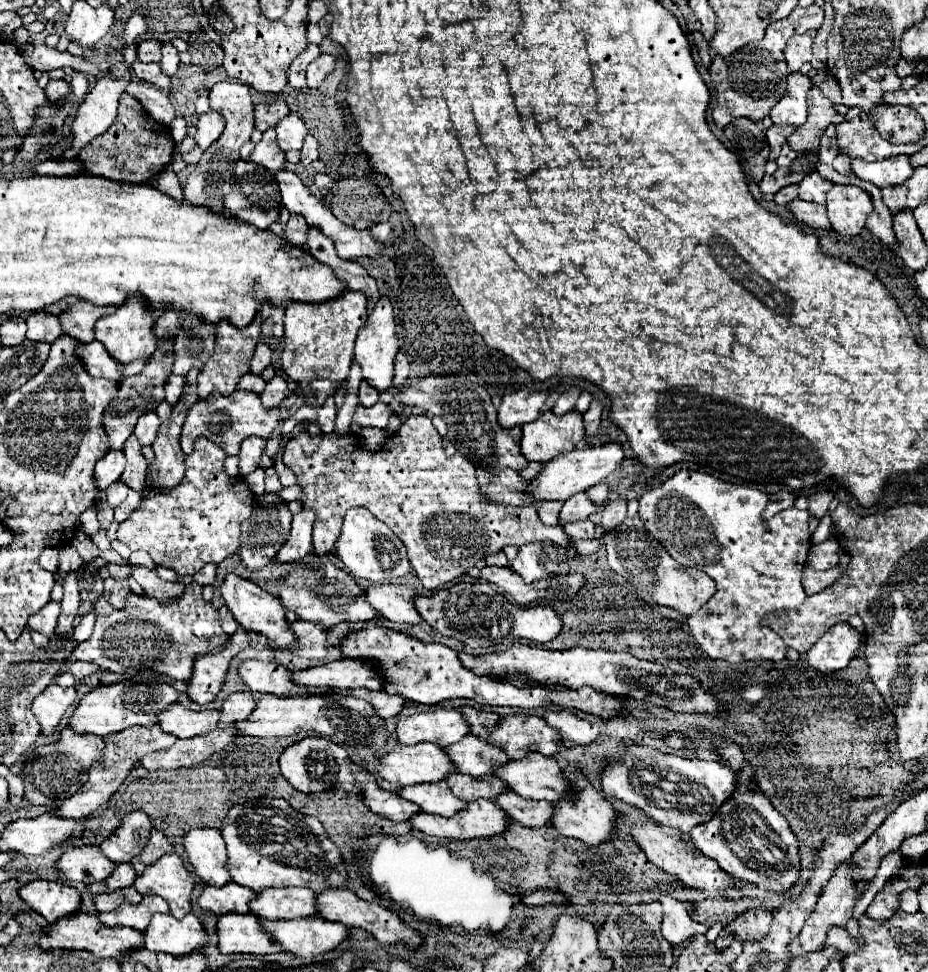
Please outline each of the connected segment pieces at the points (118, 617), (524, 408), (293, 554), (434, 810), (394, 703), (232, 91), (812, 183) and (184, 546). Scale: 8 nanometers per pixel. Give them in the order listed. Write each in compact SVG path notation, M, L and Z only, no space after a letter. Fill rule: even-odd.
M197 582L185 586L185 596L169 602L169 604L159 604L155 598L149 596L137 596L131 594L127 598L127 608L125 610L115 610L113 606L109 606L109 602L105 598L99 598L95 602L95 630L93 636L87 642L81 642L75 648L68 658L69 663L76 661L93 662L103 670L109 672L117 672L117 674L127 674L127 676L137 676L137 674L145 674L139 672L139 668L147 670L147 662L159 662L159 674L167 676L167 678L175 678L175 680L189 680L191 678L191 670L193 670L193 662L199 654L207 654L213 650L219 650L225 646L229 634L223 632L221 628L221 618L217 608L211 606L211 602L203 600L201 596L201 586Z
M517 390L503 396L501 406L497 410L499 424L503 428L515 428L533 422L535 418L539 418L545 398L547 398L545 392L527 392L527 390Z
M301 510L293 516L291 522L291 534L283 548L277 552L277 562L299 562L303 556L307 556L313 550L311 542L311 530L315 522L313 510Z
M447 782L405 786L403 790L399 790L399 796L415 802L427 814L439 814L439 816L445 816L445 818L451 818L459 810L467 808L467 802L453 796Z
M373 692L373 706L375 712L381 718L393 718L397 714L401 714L401 710L407 706L407 700L399 694L387 694L387 692Z
M217 82L211 88L209 100L211 100L211 108L223 112L227 126L225 126L221 138L205 150L205 154L199 160L199 164L195 166L195 170L189 174L183 194L185 194L185 202L189 202L189 204L205 206L215 212L225 212L223 198L227 192L231 192L231 186L233 186L231 182L235 178L235 162L241 158L239 148L251 138L251 130L253 130L253 98L251 98L247 84Z
M817 172L809 174L807 178L803 178L803 182L799 184L799 198L807 200L807 202L817 202L823 204L825 202L825 194L827 190L831 190L831 182L821 178Z
M199 438L193 454L185 460L185 480L171 492L147 492L139 508L117 530L117 538L131 550L145 550L159 566L171 568L179 576L195 574L207 562L219 564L235 554L239 550L241 522L251 516L255 496L241 476L229 478L225 474L223 460L219 446Z

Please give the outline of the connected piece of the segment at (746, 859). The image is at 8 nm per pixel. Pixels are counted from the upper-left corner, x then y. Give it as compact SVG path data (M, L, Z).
M721 740L715 746L717 752L727 760L727 766L739 774L737 792L719 808L719 814L715 814L713 820L691 830L693 846L707 858L715 860L727 874L755 884L761 890L785 894L791 886L795 886L801 872L797 838L791 834L787 820L771 806L769 798L757 790L753 772L747 766L741 748L727 740Z

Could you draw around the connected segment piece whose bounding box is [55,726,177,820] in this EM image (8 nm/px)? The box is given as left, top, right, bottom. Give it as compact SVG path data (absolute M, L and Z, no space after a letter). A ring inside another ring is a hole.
M133 726L133 728L127 728L127 730L119 732L119 734L105 736L105 760L107 760L105 768L101 764L93 766L88 772L87 784L81 786L81 790L73 798L67 798L63 802L63 806L59 806L55 810L55 814L65 816L65 818L83 820L85 816L95 812L99 806L103 806L119 790L119 786L125 782L127 774L133 768L141 766L141 756L145 756L149 752L155 752L155 750L171 748L175 742L177 742L177 738L173 734L163 732L159 726Z

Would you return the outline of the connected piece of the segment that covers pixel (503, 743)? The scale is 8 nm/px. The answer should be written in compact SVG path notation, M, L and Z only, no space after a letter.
M533 714L505 716L491 734L489 742L505 750L509 758L523 758L523 754L529 752L551 756L563 746L559 730L551 728L543 718Z

